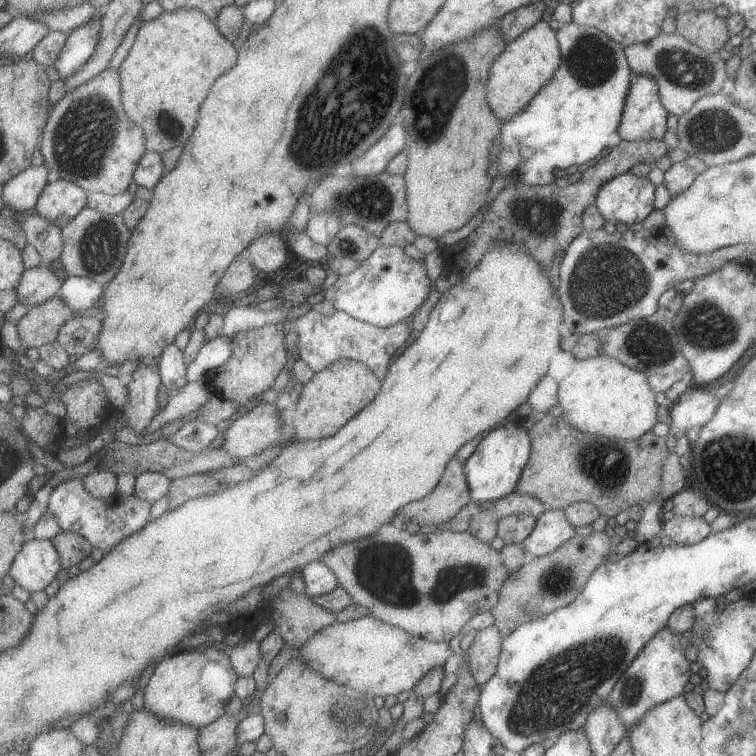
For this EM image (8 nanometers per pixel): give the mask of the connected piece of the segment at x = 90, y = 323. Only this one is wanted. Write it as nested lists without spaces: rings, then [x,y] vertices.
[[[78,314],[64,326],[59,341],[74,358],[83,357],[99,348],[104,327],[100,318]]]

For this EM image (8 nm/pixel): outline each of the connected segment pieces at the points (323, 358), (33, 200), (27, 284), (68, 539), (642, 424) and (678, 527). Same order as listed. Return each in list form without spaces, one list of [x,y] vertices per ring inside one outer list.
[[[311,310],[293,322],[293,327],[299,332],[298,353],[295,356],[302,358],[316,374],[339,360],[356,359],[368,364],[385,381],[391,374],[396,356],[406,348],[412,336],[410,320],[399,322],[396,326],[379,327],[357,319],[346,311],[338,311],[332,316],[326,316]]]
[[[45,163],[42,166],[32,165],[27,171],[15,176],[5,188],[4,198],[6,213],[26,212],[36,209],[48,184],[51,168]]]
[[[43,265],[28,269],[19,286],[19,303],[34,308],[58,296],[64,286],[64,278],[50,266]]]
[[[64,531],[54,542],[63,556],[64,569],[70,570],[91,556],[94,545],[86,536],[76,531]]]
[[[600,354],[596,358],[576,360],[572,374],[560,382],[557,412],[585,433],[631,441],[652,430],[660,421],[656,394],[644,373],[626,366],[617,358]]]
[[[679,517],[663,523],[663,535],[679,545],[693,545],[713,533],[710,524],[704,517]]]

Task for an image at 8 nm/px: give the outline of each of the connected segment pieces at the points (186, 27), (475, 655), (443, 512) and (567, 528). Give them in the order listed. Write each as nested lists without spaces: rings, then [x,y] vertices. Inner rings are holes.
[[[182,9],[179,11],[164,11],[157,19],[144,23],[141,26],[136,43],[130,50],[129,56],[123,62],[120,70],[123,76],[123,89],[124,89],[124,102],[127,108],[128,114],[138,123],[144,127],[147,132],[148,148],[150,151],[156,151],[164,154],[171,151],[173,148],[179,146],[186,146],[192,136],[195,135],[200,117],[202,116],[201,110],[204,104],[204,100],[210,96],[215,82],[226,73],[229,73],[238,63],[241,52],[240,46],[232,42],[219,27],[217,21],[215,21],[208,13],[205,13],[202,9]]]
[[[497,624],[479,631],[476,635],[467,657],[471,671],[481,687],[489,683],[498,672],[504,645],[505,636]]]
[[[456,458],[452,460],[440,486],[430,496],[404,507],[398,520],[400,525],[404,521],[412,521],[422,526],[441,526],[454,520],[462,508],[469,506],[472,501],[473,492],[466,463]]]
[[[548,508],[537,520],[535,530],[521,542],[530,558],[547,555],[576,536],[563,509]]]

